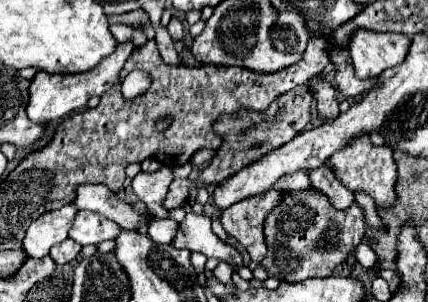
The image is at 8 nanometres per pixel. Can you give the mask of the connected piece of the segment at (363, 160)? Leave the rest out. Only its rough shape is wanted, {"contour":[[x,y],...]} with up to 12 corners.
{"contour":[[359,135],[331,157],[349,191],[393,205],[397,165],[389,145]]}

